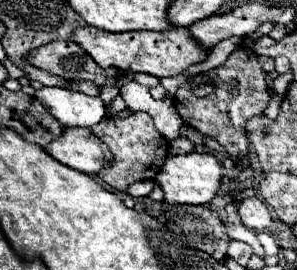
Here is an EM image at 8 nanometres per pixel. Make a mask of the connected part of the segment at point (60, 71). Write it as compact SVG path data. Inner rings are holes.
M50 42L28 54L28 62L64 80L92 80L104 86L110 78L120 74L118 68L100 68L76 42Z

